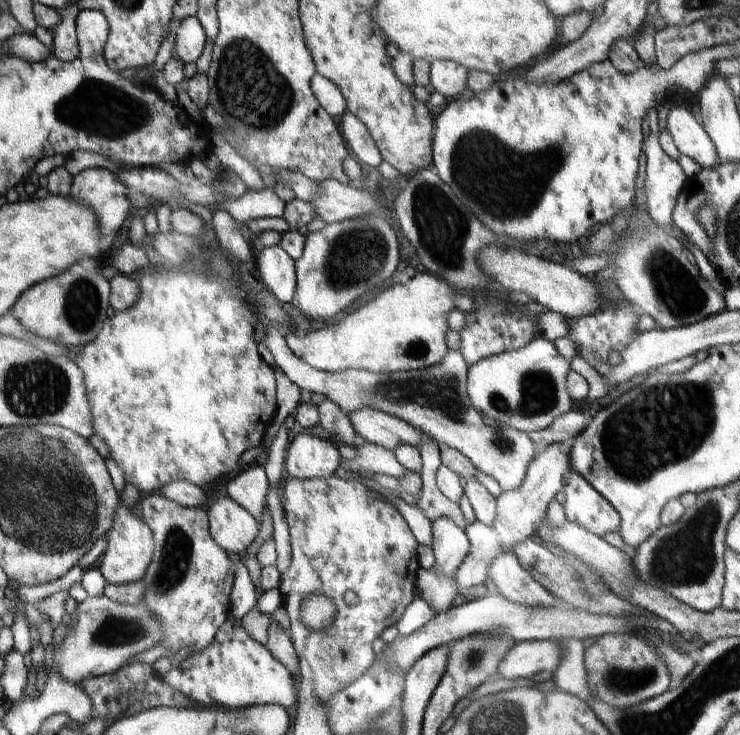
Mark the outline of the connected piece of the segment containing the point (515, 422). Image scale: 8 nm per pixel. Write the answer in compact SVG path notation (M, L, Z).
M536 336L520 350L490 356L469 366L467 394L470 404L482 416L520 432L545 430L564 412L577 407L566 387L568 372L572 370L570 362L558 354L550 340Z

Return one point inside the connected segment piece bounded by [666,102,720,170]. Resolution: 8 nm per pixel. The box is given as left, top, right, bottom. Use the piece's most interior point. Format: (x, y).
(690, 138)

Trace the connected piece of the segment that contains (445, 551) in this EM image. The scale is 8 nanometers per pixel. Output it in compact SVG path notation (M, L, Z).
M438 518L438 520L434 521L432 534L434 535L432 550L434 551L436 562L434 562L434 566L430 570L419 570L415 587L422 590L422 599L426 600L426 604L430 604L430 608L434 608L434 612L438 615L442 612L446 613L446 610L451 608L450 604L452 604L452 600L458 593L454 576L456 576L458 566L462 564L464 558L468 555L470 542L464 530L456 522L448 520L448 518Z

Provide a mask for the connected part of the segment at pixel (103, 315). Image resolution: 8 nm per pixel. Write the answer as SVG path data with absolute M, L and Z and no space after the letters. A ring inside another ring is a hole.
M78 262L62 274L42 280L24 292L12 306L14 318L34 336L48 338L64 347L84 347L92 342L110 316L110 282L98 268L84 268Z

